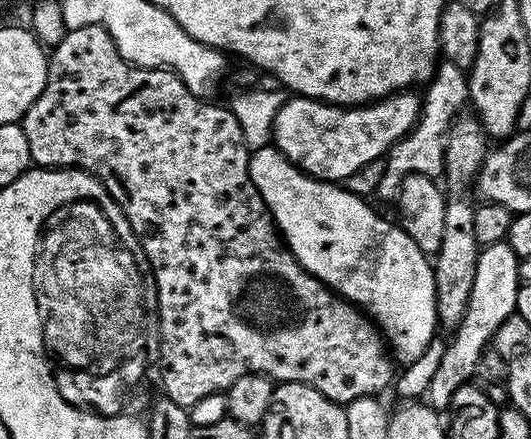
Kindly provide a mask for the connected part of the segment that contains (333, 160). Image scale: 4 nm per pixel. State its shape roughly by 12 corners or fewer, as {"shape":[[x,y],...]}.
{"shape":[[400,91],[344,107],[291,95],[271,128],[302,173],[346,182],[419,121]]}

